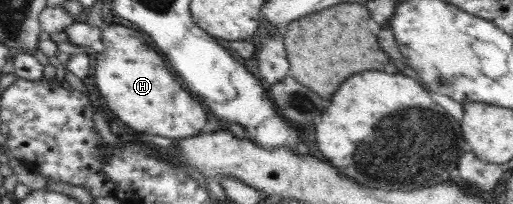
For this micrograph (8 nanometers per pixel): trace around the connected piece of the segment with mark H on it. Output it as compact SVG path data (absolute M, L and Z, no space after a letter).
M114 24L114 26L106 26L101 30L101 40L104 45L102 56L94 60L94 80L96 88L100 91L102 98L106 98L106 106L110 106L110 110L130 128L134 128L136 132L146 132L146 134L156 134L156 136L166 136L166 138L190 138L200 134L200 128L204 128L204 124L208 122L204 108L194 100L194 96L190 96L174 78L174 74L166 68L164 58L152 48L148 46L148 42L136 32L130 30L126 26Z

